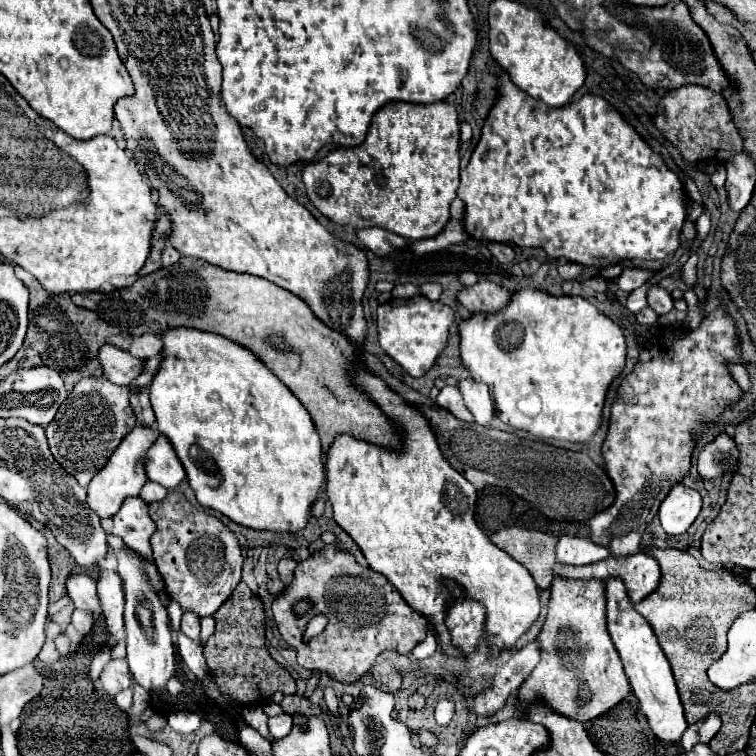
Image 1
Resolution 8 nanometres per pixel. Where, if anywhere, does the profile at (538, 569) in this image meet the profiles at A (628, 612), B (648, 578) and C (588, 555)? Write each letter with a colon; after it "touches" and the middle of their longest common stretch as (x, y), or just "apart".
A: apart
B: touches (553, 570)
C: touches (555, 553)

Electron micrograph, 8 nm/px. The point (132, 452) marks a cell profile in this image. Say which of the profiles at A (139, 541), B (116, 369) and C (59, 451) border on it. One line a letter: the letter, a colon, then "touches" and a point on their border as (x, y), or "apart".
A: touches (123, 502)
B: apart
C: touches (111, 456)

